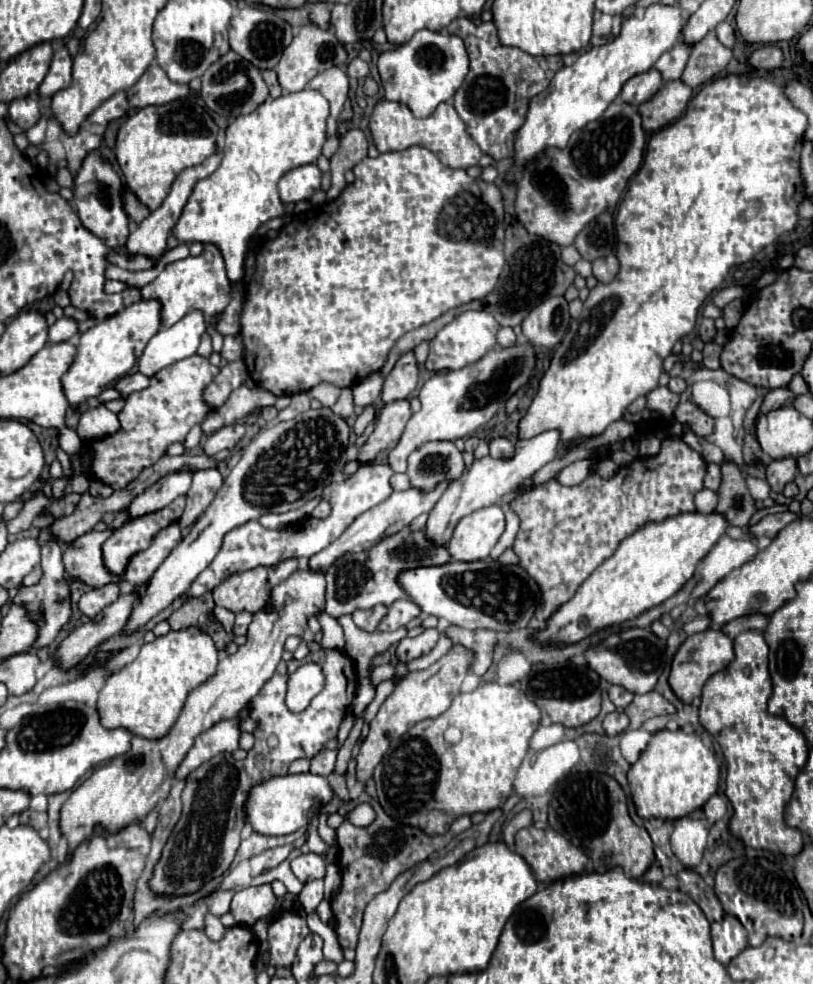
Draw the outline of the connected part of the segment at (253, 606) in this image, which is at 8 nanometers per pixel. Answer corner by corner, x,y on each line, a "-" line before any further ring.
255,567
251,571
237,573
235,577
229,577
223,585
213,589
213,599
215,599
215,605
225,607
231,613
247,611
247,613
255,615
259,611
269,611
269,609
265,609
271,599
271,587
267,585
267,567

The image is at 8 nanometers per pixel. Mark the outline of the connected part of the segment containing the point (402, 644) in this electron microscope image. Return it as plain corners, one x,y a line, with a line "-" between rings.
425,629
421,635
417,637
405,637
397,643
397,659
407,663
407,661
413,661
421,655
427,655
435,645
437,645
437,639
439,639
439,631
437,629

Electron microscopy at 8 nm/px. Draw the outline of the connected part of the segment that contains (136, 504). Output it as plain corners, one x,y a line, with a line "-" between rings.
179,471
151,485
145,493
135,497
127,507
129,519
139,517
139,513
155,513
155,509
163,509
163,505
169,505
175,497
185,495
191,487
191,477
193,471

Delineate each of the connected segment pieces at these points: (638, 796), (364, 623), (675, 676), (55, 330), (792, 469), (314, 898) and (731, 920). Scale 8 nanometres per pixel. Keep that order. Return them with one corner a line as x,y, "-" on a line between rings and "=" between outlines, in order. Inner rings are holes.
661,729
653,733
639,761
631,765
627,779
639,817
679,819
701,809
705,801
717,793
720,769
713,749
709,749
697,735
687,735
681,729
=
375,605
375,609
367,609
367,611
355,611
353,613
353,621
357,627
365,629
365,631
375,631
377,623
385,617
387,607
385,605
=
707,629
701,633
693,633
685,639
685,643
679,647
679,651
673,657
669,685
683,703
691,703
695,697
701,695
705,681
711,675
719,673
719,669
725,669
733,661
733,657
735,657
733,639
727,637
721,629
=
69,317
57,319
57,323
49,327
49,343
67,341
75,333
77,333
77,321
75,319
69,319
=
779,459
779,461
771,461
767,465
767,483
775,493
781,493
783,487
793,481
797,475
797,463
795,459
=
317,879
317,881
309,881
303,891
299,893
299,901
301,901
301,907
305,909
305,913
313,913
317,909
317,905
321,903
323,899
323,881
=
725,915
721,923
713,923
711,937
715,959
723,965
727,965
735,955
739,955
747,947
747,931
733,915

